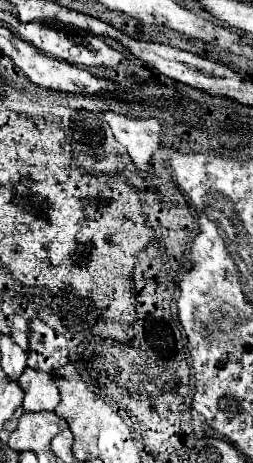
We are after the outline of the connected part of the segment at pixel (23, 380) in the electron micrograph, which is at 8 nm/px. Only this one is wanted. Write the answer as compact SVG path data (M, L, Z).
M26 367L18 380L24 391L24 411L53 411L59 403L59 389L52 375Z

